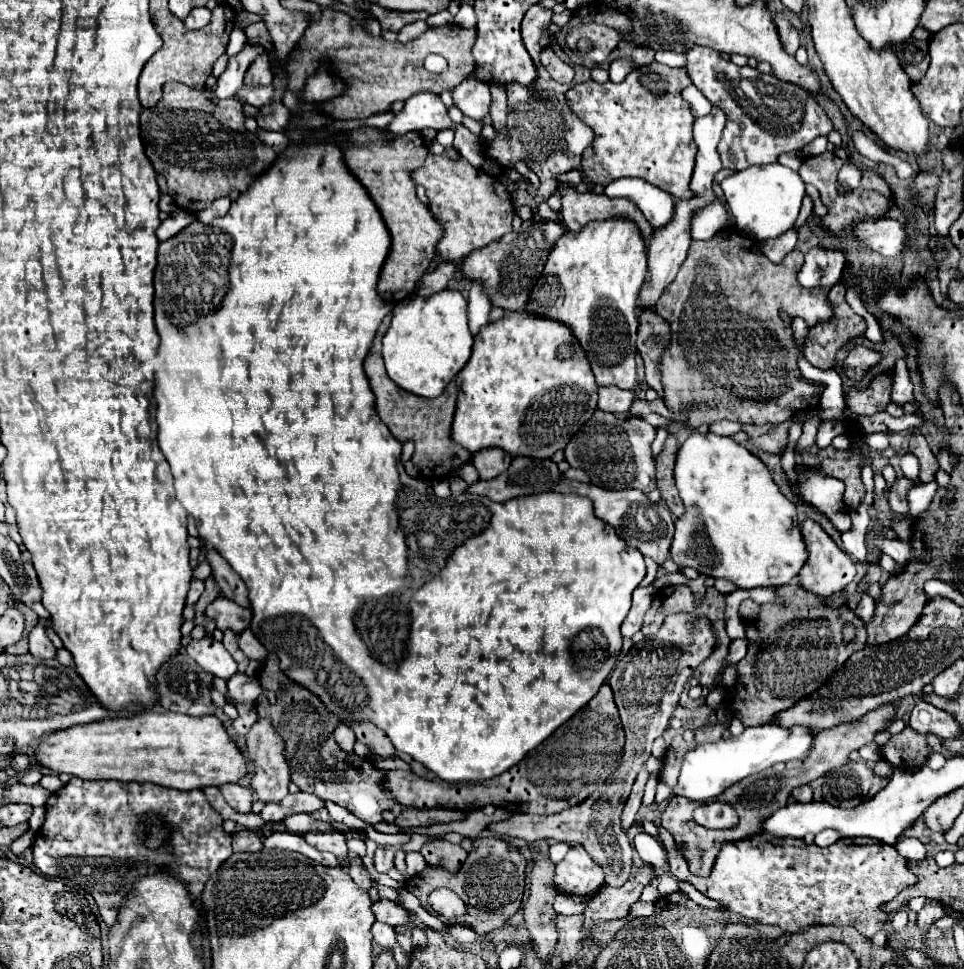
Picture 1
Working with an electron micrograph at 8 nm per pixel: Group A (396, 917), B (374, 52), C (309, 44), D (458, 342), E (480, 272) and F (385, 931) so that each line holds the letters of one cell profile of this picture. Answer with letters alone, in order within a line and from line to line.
A
B C
D
E
F

